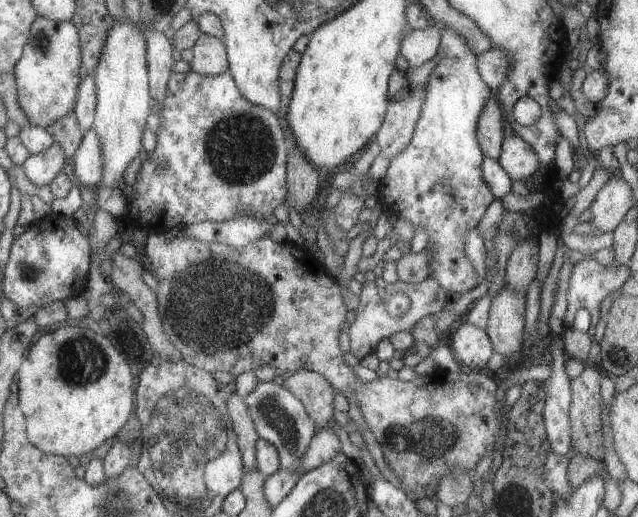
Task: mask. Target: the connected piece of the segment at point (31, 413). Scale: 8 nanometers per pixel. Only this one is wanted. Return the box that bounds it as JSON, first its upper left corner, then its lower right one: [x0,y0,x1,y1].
[17,323,137,462]

